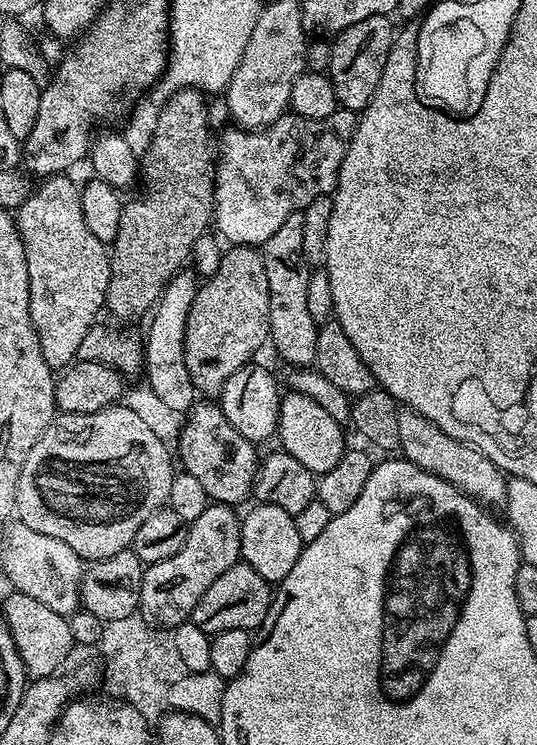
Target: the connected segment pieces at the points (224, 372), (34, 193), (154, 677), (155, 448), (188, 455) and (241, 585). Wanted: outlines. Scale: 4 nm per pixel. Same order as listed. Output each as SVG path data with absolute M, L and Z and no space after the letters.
M256 246L229 247L220 257L217 272L205 280L199 285L193 305L190 306L188 321L185 322L184 352L186 368L195 391L201 397L216 398L226 386L230 374L244 367L263 344L269 343L270 286L266 286L264 257L261 249Z
M47 177L41 188L33 187L14 216L30 274L30 318L42 346L42 358L54 370L63 370L77 359L82 338L105 307L110 282L109 245L94 238L86 226L80 188L70 177Z
M139 614L111 621L105 627L98 651L104 655L102 684L104 680L107 695L141 710L149 710L159 701L165 703L170 688L188 675L173 637L165 629L152 627Z
M127 406L103 408L90 414L57 415L56 419L48 425L47 430L40 435L38 442L34 442L34 446L26 458L26 466L22 466L22 474L16 483L15 515L18 517L19 523L25 524L40 534L50 535L70 546L70 549L80 556L81 561L91 562L110 558L114 554L125 551L131 545L134 534L138 534L138 526L142 526L142 522L146 522L146 518L150 518L150 514L154 514L159 508L167 505L170 482L174 475L174 467L172 468L172 460L168 457L168 450L170 450L169 445L160 441L154 431L150 430Z
M196 402L183 421L178 439L183 471L194 474L206 490L209 501L229 506L240 506L247 496L251 497L256 483L258 467L257 445L242 438L226 418L216 402Z
M237 562L212 583L206 594L202 594L202 602L198 602L192 611L191 622L208 637L214 637L222 630L256 630L264 623L273 595L273 585L262 578L254 566Z

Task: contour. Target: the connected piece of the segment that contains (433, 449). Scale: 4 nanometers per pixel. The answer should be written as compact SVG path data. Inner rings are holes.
M401 407L398 414L399 451L403 459L418 465L422 470L450 482L458 491L481 506L488 504L503 505L508 498L508 480L490 458L486 458L471 444L463 444L460 440L450 438L430 418L422 418L413 408Z

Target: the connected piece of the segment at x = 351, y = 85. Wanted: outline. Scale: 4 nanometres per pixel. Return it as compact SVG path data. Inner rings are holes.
M388 16L362 18L362 22L354 22L354 26L346 26L346 30L336 33L331 41L332 53L326 75L334 86L336 102L341 109L349 108L353 114L359 114L374 98L392 49L394 27L390 21Z

